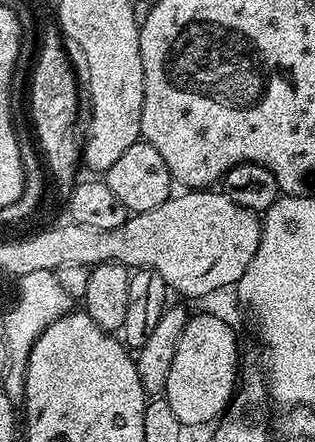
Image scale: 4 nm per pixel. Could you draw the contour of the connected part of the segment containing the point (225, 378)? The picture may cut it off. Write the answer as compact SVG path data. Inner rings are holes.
M193 313L178 342L178 352L174 352L174 364L170 364L170 377L166 379L162 395L181 426L212 424L227 411L232 395L238 389L241 365L240 346L231 324L223 322L216 314Z

